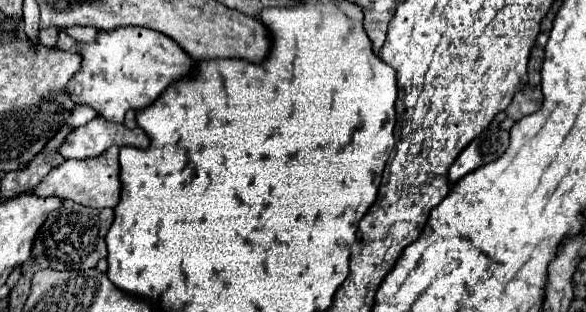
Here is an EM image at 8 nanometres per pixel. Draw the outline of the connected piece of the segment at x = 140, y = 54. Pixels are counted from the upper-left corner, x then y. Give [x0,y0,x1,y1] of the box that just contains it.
[67,28,193,122]

